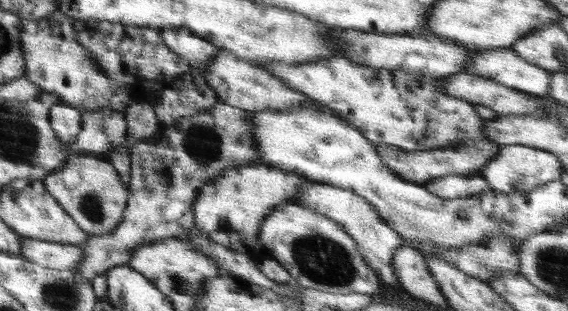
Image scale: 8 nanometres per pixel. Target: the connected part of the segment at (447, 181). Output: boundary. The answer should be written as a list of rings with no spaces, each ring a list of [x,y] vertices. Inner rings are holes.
[[[479,174],[469,177],[449,175],[434,178],[425,182],[424,187],[435,197],[444,199],[467,198],[481,194],[481,192],[491,191],[491,187],[487,186],[487,181]]]

